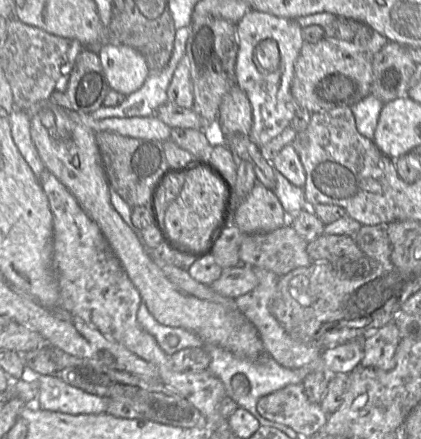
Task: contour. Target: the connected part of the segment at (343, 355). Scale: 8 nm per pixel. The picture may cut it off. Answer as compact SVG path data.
M351 340L334 348L323 350L322 359L329 374L349 374L361 364L363 358L362 342Z

